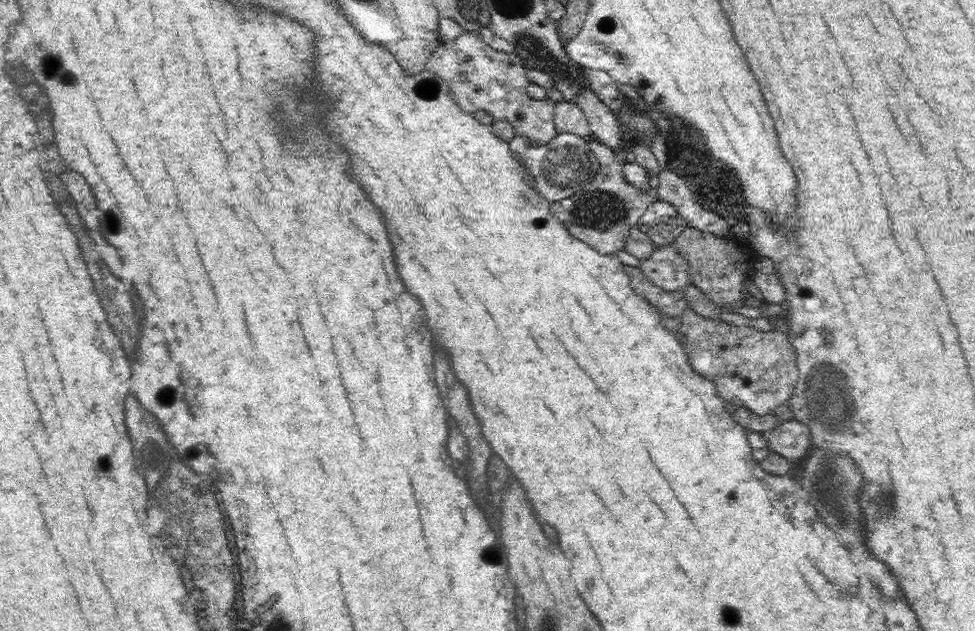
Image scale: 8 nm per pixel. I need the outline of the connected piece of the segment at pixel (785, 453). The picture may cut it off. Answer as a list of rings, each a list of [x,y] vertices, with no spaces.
[[[795,418],[780,421],[769,435],[770,452],[778,453],[789,461],[801,458],[810,448],[808,426]]]

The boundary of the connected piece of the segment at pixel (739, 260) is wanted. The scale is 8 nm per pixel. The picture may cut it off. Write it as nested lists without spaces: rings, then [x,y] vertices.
[[[686,227],[673,242],[677,253],[687,262],[688,274],[696,285],[715,303],[735,309],[744,305],[748,286],[754,282],[754,265],[757,256],[747,237],[735,238],[711,235],[697,228]]]

